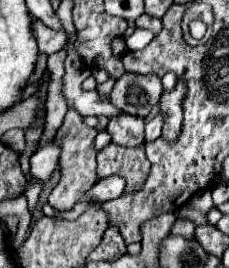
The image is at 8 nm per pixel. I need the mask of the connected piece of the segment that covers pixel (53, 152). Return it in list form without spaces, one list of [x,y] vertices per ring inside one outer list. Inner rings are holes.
[[[47,143],[39,151],[35,151],[31,157],[31,175],[35,179],[47,181],[57,167],[57,157],[59,157],[59,147],[55,143]]]

